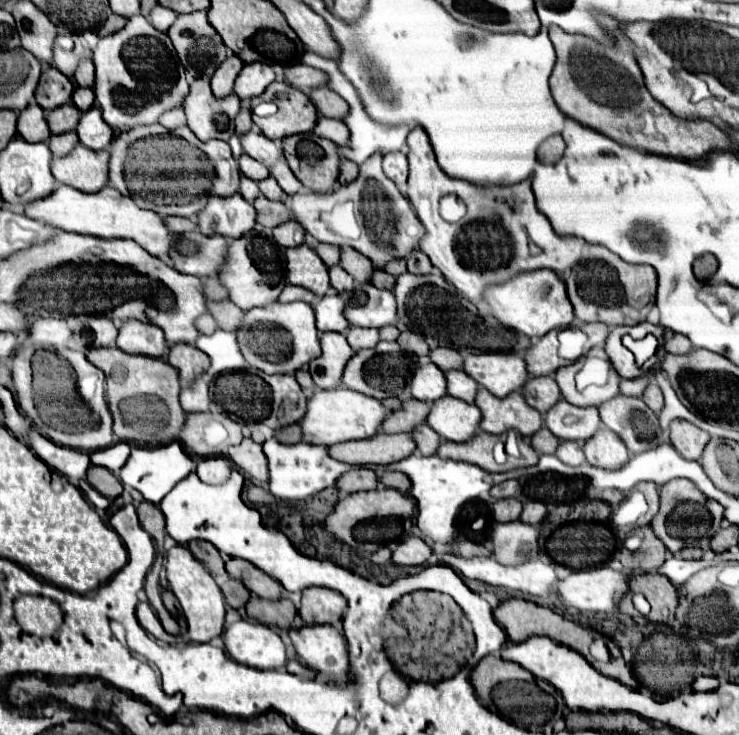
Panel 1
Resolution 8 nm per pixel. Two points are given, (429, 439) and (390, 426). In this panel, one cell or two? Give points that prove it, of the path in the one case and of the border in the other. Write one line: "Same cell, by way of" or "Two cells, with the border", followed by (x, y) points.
Two cells, with the border (411, 433), (414, 430), (414, 427), (422, 425), (423, 422), (426, 422)

